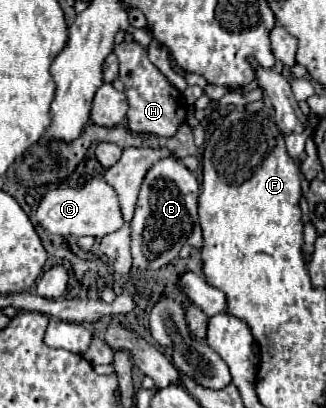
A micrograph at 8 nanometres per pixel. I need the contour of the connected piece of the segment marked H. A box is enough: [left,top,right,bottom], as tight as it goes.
[115,41,187,137]

